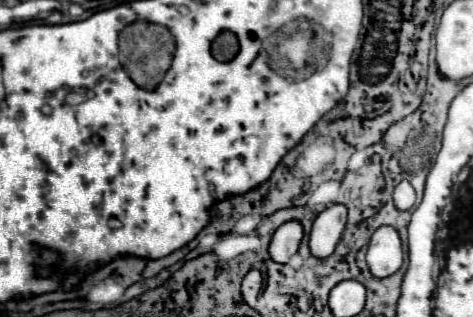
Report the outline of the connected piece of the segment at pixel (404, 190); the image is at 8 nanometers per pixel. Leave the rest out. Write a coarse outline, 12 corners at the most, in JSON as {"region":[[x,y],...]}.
{"region":[[400,181],[394,191],[398,209],[410,209],[416,201],[414,187]]}

